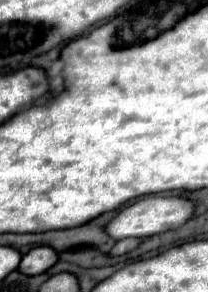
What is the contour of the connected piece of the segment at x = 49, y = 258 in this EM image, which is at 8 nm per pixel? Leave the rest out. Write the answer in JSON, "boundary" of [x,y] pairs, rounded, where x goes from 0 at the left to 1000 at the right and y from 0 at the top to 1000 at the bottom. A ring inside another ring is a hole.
{"boundary":[[[178,842],[111,877],[91,925],[111,925],[111,938],[130,938],[130,945],[168,945],[197,932],[226,932],[274,890],[284,890],[284,870],[255,849]]]}

